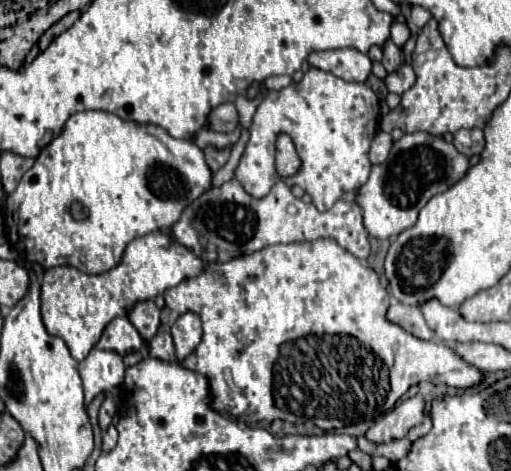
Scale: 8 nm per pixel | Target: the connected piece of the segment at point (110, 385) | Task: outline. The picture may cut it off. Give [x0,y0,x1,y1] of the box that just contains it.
[80,349,124,403]

